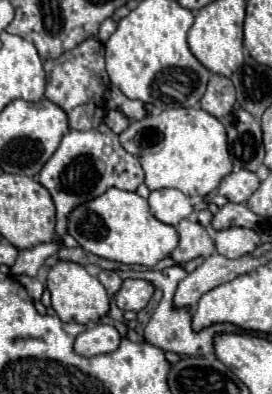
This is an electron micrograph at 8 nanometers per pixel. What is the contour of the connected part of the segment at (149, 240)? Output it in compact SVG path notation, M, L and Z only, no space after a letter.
M116 187L108 189L102 197L76 207L70 213L68 233L80 243L82 249L124 265L152 267L160 259L168 257L178 245L176 227L152 217L148 201L138 193L122 191Z

